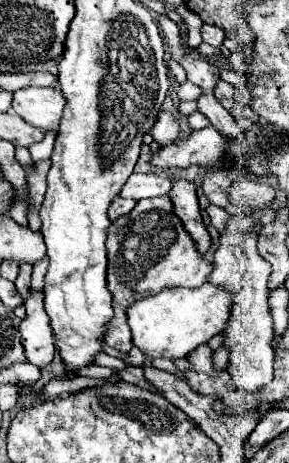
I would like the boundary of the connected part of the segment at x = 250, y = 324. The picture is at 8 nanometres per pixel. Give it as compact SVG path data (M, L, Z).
M233 215L227 223L227 233L221 235L221 245L215 251L213 271L207 283L223 287L231 293L231 315L223 331L223 347L229 349L227 371L231 375L231 385L237 391L257 393L273 379L273 323L267 307L267 279L271 273L269 263L257 251L257 237L247 233L253 227L253 217Z

